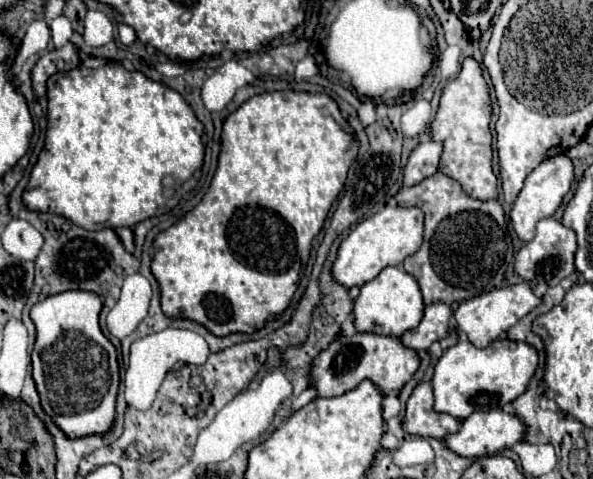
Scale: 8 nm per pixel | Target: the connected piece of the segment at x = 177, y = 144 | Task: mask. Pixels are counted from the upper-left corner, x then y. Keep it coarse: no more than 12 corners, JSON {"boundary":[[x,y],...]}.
{"boundary":[[121,65],[47,81],[27,209],[87,231],[167,213],[203,125]]}

